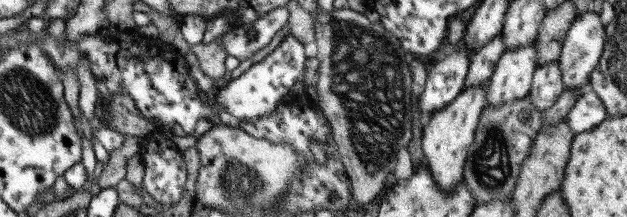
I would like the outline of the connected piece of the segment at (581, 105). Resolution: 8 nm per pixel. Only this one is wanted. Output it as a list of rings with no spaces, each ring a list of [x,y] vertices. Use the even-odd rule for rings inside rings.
[[[592,90],[585,91],[571,106],[564,117],[568,129],[573,134],[583,133],[593,129],[607,118],[604,105]]]

